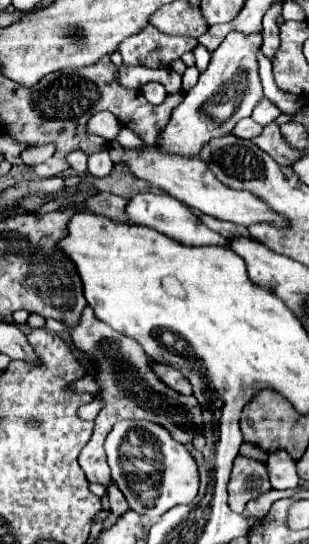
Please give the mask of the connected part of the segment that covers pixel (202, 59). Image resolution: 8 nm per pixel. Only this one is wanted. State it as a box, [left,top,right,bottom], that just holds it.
[193,44,211,72]

